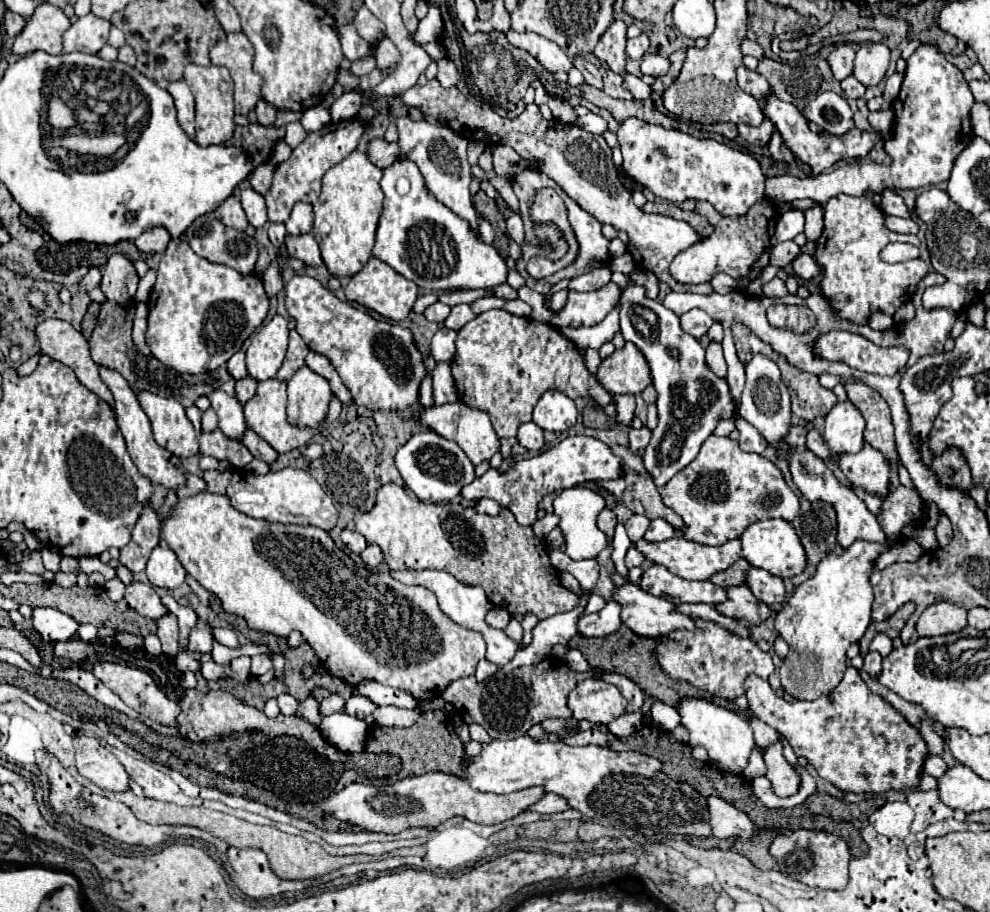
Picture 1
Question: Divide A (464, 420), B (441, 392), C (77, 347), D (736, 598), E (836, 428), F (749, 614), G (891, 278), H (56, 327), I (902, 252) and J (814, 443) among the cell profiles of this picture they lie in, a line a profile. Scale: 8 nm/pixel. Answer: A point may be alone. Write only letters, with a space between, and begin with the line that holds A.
A
B
C H
D F
E
G
I
J

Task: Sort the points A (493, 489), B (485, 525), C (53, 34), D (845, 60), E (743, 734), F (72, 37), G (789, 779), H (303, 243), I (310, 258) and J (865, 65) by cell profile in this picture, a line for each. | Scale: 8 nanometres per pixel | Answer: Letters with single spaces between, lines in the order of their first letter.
A
B
C
D
E
F
G
H I
J

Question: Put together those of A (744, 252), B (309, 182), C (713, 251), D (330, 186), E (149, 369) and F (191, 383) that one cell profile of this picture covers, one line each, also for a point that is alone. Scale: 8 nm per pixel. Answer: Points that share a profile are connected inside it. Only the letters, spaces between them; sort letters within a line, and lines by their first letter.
A C
B
D
E F

